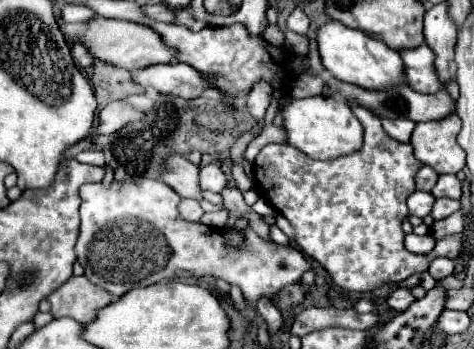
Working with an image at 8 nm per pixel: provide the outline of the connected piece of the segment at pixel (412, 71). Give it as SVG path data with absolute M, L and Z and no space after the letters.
M427 45L417 47L413 51L401 51L401 57L405 61L409 87L413 87L419 93L437 93L443 87L435 73L435 55Z

